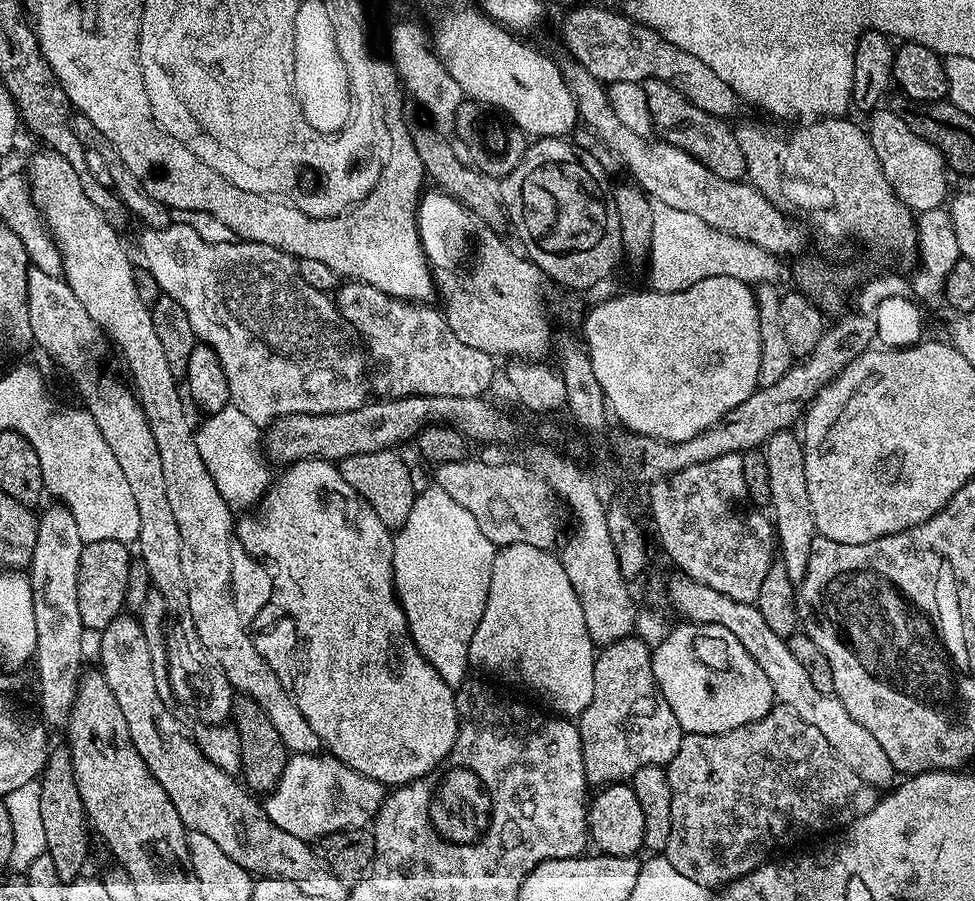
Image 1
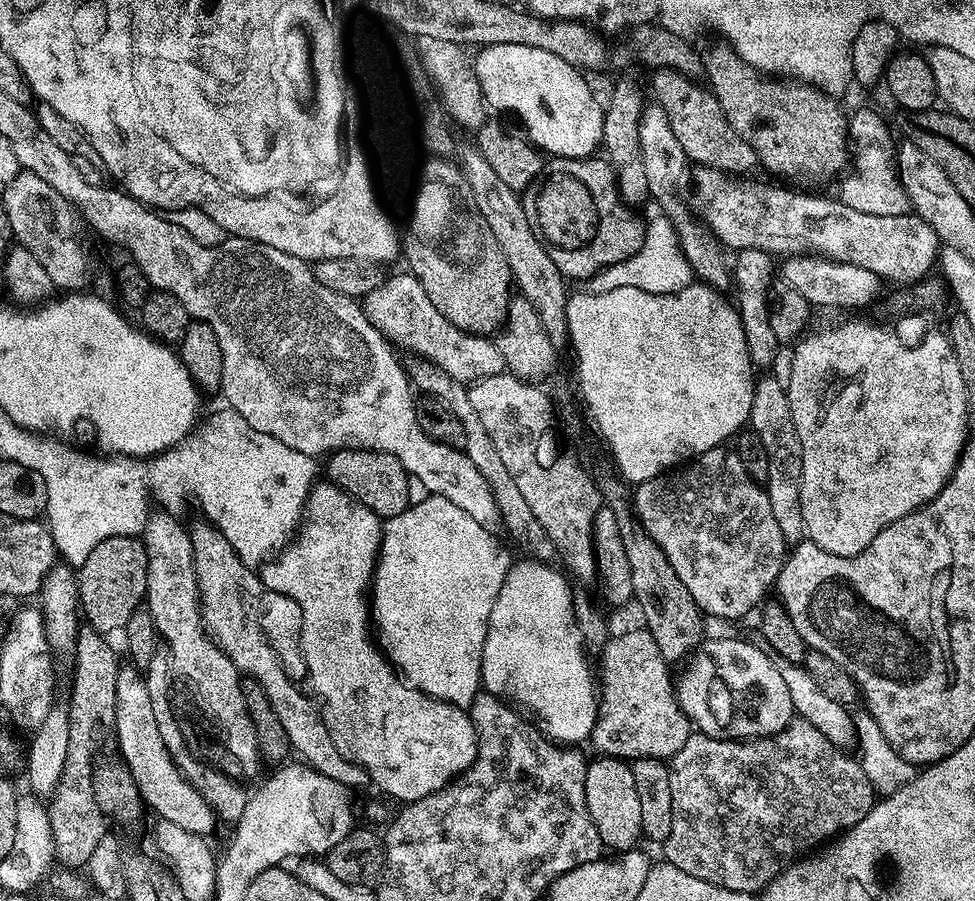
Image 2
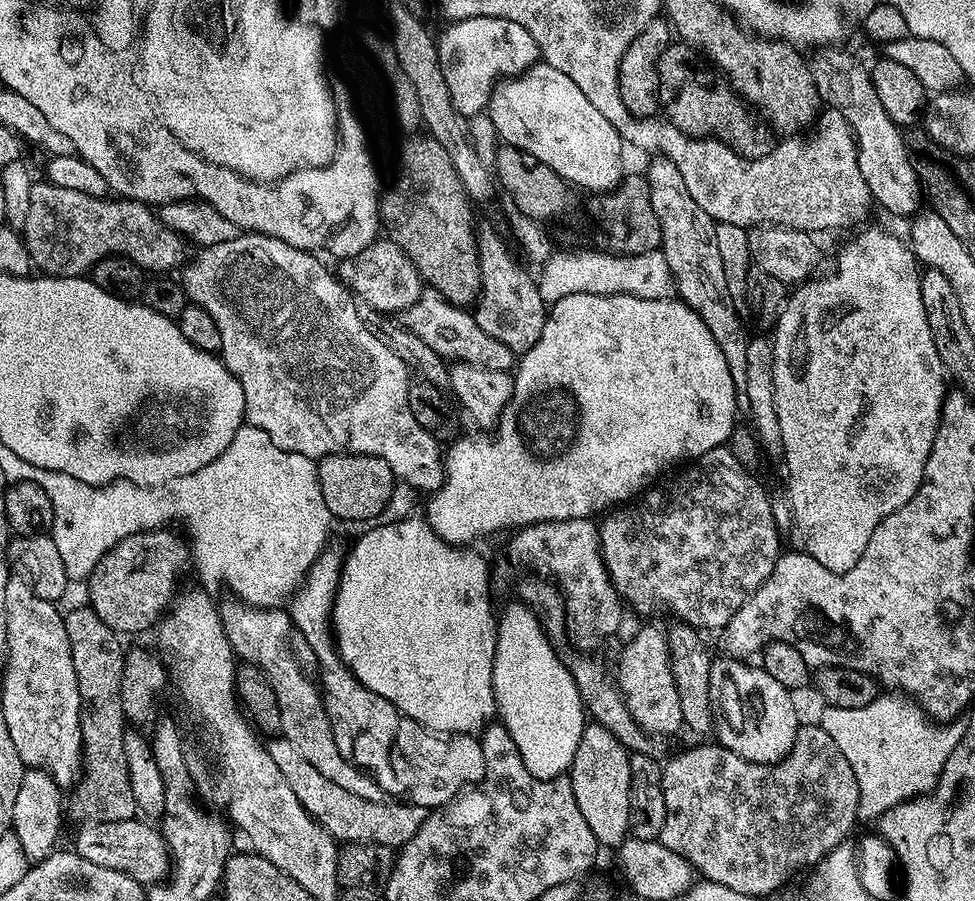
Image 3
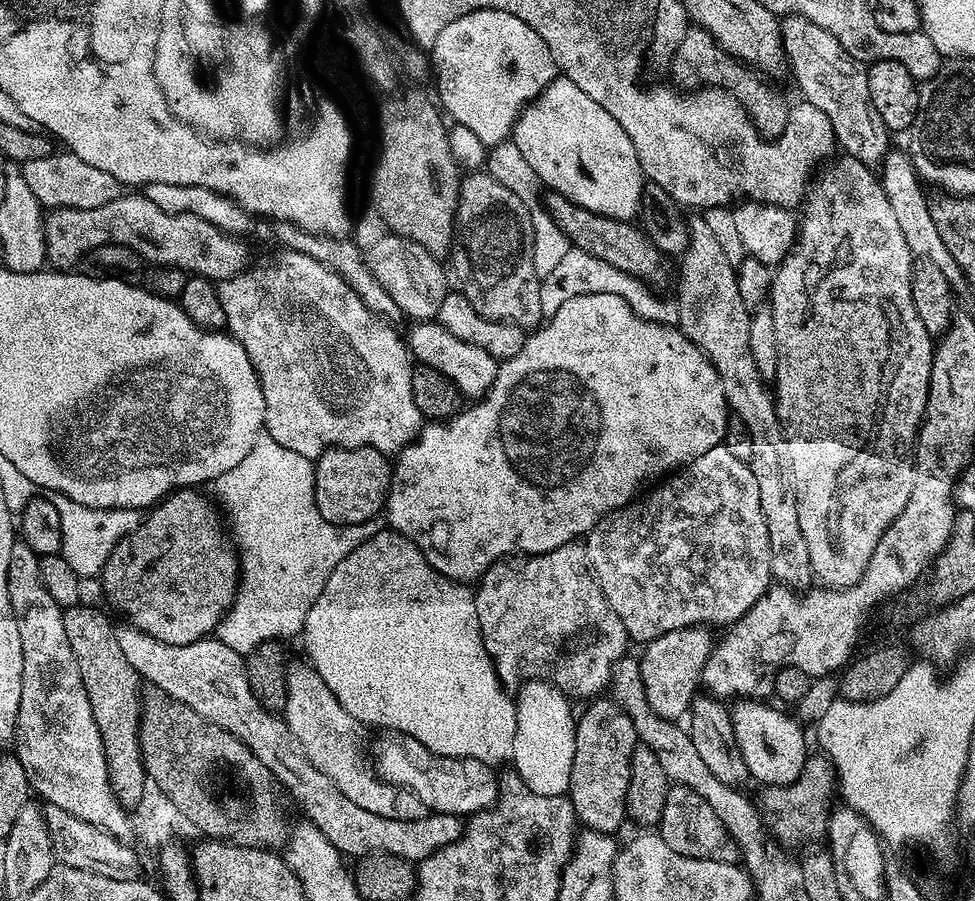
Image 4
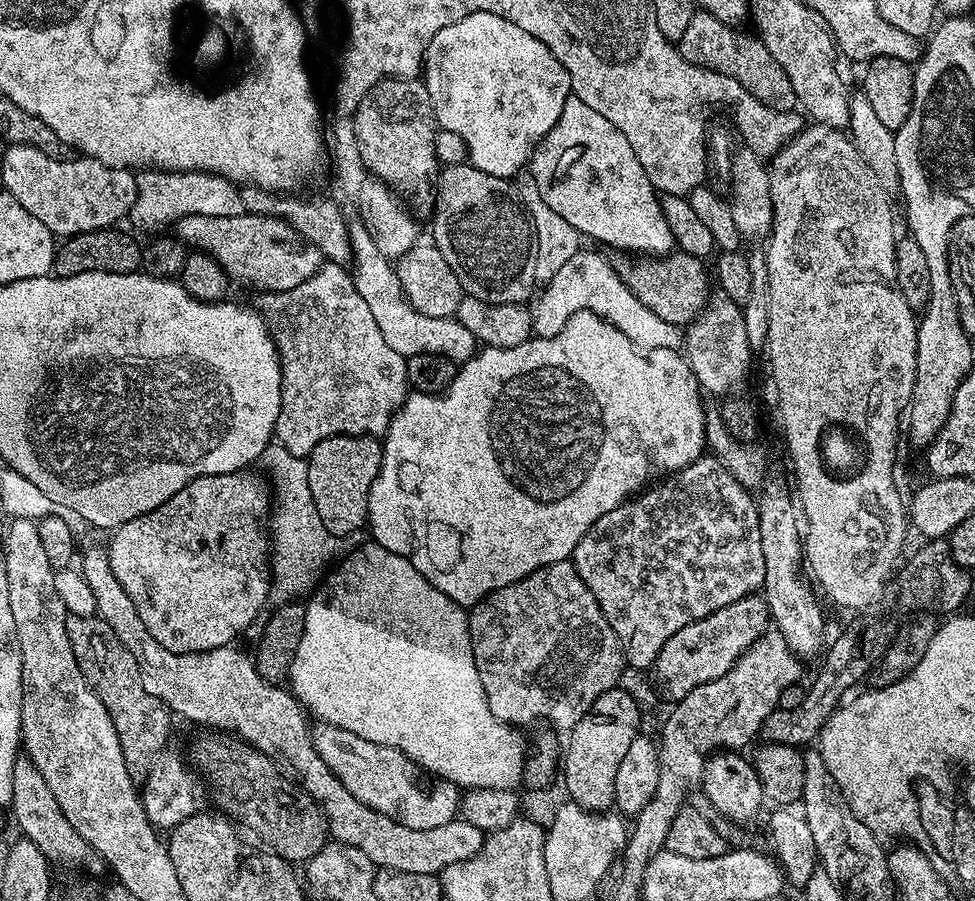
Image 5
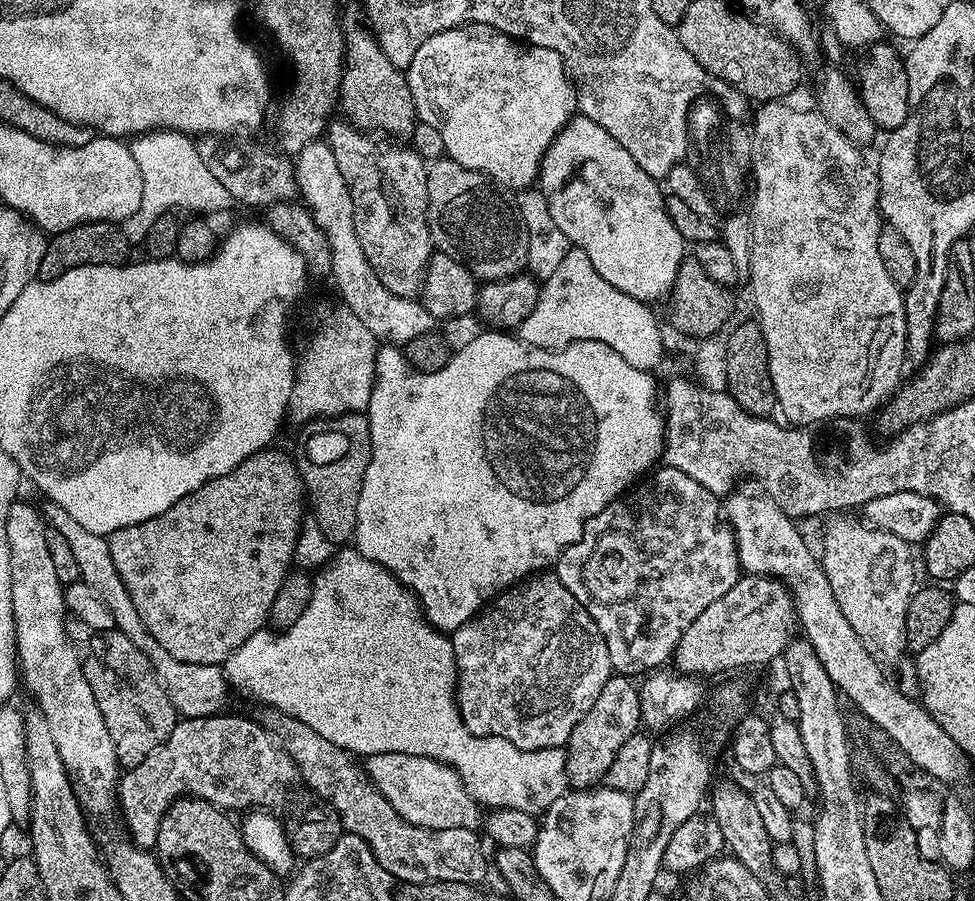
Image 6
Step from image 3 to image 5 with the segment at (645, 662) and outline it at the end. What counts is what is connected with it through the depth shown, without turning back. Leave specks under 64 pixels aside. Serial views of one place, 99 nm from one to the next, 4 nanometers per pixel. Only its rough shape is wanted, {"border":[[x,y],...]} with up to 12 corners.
{"border":[[738,598],[669,638],[652,664],[668,702],[722,678],[769,624]]}

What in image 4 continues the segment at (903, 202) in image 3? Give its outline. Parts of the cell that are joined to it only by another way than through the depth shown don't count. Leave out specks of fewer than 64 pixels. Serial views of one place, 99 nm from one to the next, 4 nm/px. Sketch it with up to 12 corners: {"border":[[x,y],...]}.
{"border":[[780,20],[790,76],[830,118],[837,145],[869,166],[890,133],[865,65],[830,30]]}

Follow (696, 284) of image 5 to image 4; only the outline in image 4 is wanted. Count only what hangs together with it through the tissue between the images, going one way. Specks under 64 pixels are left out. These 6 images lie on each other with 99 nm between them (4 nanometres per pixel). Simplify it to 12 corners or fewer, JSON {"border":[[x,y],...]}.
{"border":[[549,191],[547,215],[581,248],[649,286],[664,253],[635,223]]}

